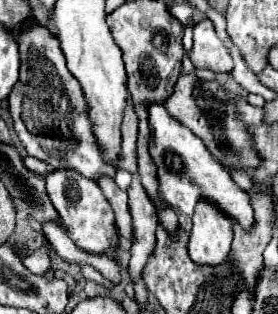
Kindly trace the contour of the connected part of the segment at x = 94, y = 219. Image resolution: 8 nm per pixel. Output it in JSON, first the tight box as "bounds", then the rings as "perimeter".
{"bounds":[46,168,118,254],"perimeter":[[[62,168],[58,172],[52,170],[46,174],[46,188],[54,208],[60,214],[66,234],[70,236],[70,240],[76,242],[76,246],[88,252],[102,254],[108,246],[118,244],[118,236],[114,232],[114,212],[108,200],[104,198],[102,190],[98,188],[96,180],[86,180],[78,176],[78,172],[70,172],[70,168]]]}

